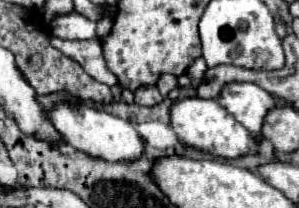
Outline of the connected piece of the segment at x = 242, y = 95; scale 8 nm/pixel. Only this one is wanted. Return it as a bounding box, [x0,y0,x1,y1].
[216,83,274,135]

